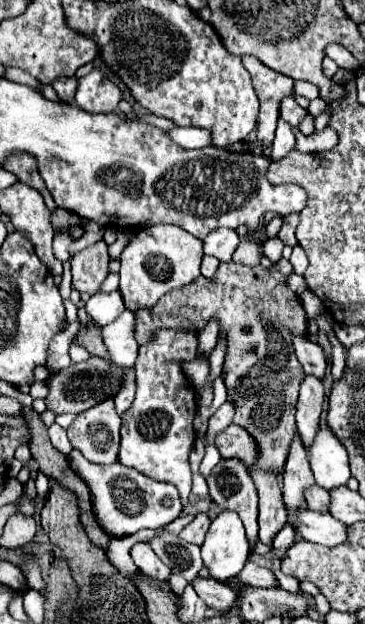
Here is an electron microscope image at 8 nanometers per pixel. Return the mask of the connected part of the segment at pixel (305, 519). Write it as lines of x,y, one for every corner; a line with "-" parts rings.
308,508
298,510
290,524
294,526
294,532
300,538
322,544
322,546
338,546
347,540
347,526
328,512
320,513

